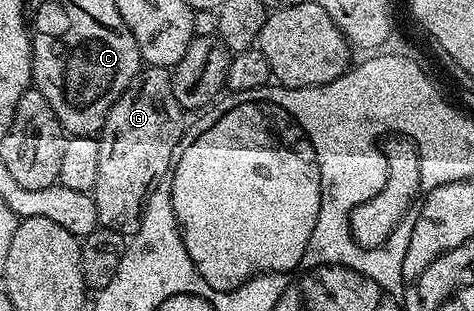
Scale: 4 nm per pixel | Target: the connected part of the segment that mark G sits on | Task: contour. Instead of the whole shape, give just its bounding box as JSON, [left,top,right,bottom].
[94,65,186,236]

